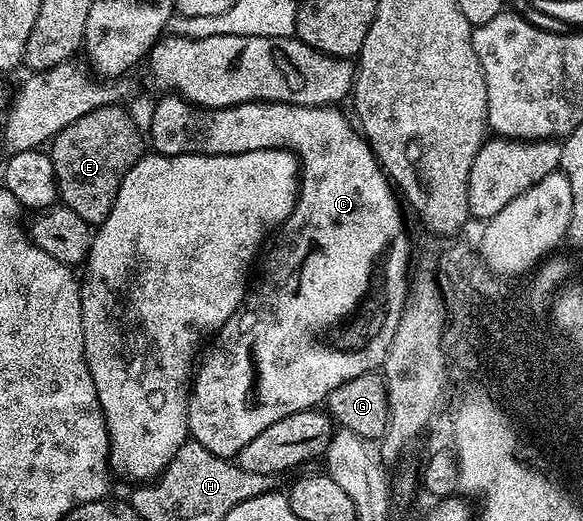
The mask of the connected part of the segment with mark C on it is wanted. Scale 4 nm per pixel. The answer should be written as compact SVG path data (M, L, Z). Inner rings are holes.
M178 93L164 94L163 100L155 103L155 112L149 121L149 143L160 155L236 155L249 153L257 149L270 147L284 151L294 151L301 168L302 189L295 200L295 207L291 216L279 227L273 235L273 245L266 248L263 259L263 272L259 280L250 284L243 304L235 310L233 317L225 321L223 328L214 336L215 344L206 351L193 375L191 398L187 401L187 429L194 442L205 445L209 453L222 459L234 460L257 433L269 429L273 421L281 421L281 417L289 417L298 411L310 411L318 408L326 400L337 385L349 381L353 377L361 377L365 373L382 368L383 360L387 358L393 337L397 333L397 325L401 321L403 304L407 301L409 290L409 275L407 279L407 262L411 259L411 239L407 236L407 227L403 224L403 215L399 212L400 200L397 198L396 188L393 186L388 174L384 171L379 160L371 152L371 145L363 138L360 128L354 122L347 120L347 115L335 105L322 107L302 107L296 103L269 103L266 101L252 101L250 103L237 103L232 107L196 107L188 103Z

